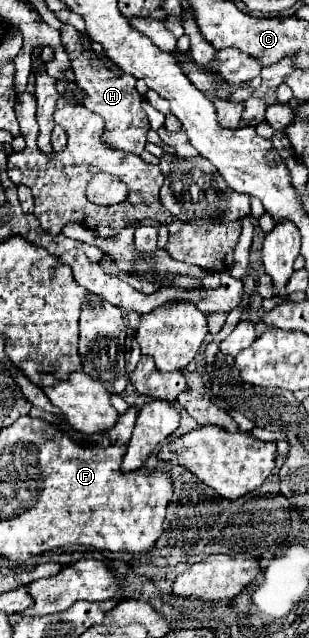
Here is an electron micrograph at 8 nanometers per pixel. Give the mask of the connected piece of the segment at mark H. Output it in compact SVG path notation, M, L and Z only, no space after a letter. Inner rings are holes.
M64 26L62 28L62 42L66 46L66 50L72 56L72 38L68 34L74 34L74 74L76 74L76 84L86 92L86 100L84 106L96 114L100 114L106 120L106 132L104 132L104 140L114 146L114 148L122 148L126 152L132 154L140 154L144 150L146 144L146 132L150 130L148 118L144 114L144 110L140 108L140 96L134 88L136 78L130 74L112 74L102 62L94 60L88 52L84 52L82 44L80 44L80 32L74 26Z

